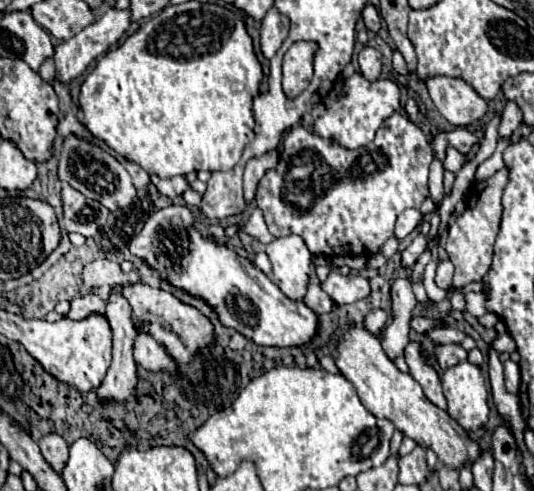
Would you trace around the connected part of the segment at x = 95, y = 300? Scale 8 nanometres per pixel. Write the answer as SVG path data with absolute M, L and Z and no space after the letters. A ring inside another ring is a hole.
M88 293L84 297L78 297L78 299L72 299L70 301L70 311L68 311L68 319L72 321L80 321L92 313L100 313L104 315L104 301L96 295L96 293Z

